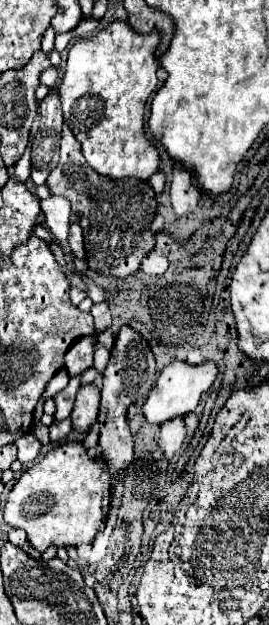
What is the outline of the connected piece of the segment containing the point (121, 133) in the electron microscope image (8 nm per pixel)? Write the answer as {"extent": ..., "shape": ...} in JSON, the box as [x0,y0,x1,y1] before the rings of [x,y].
{"extent":[59,20,161,180],"shape":[[[115,20],[109,26],[105,26],[97,36],[89,40],[79,40],[71,46],[67,66],[65,66],[65,76],[59,88],[61,94],[61,104],[63,104],[63,116],[77,140],[81,142],[83,156],[87,164],[111,178],[139,178],[147,180],[151,174],[159,170],[161,158],[153,142],[145,136],[145,102],[149,94],[157,88],[157,58],[155,50],[161,42],[161,34],[157,30],[151,30],[149,34],[139,34],[135,32],[127,22]]]}

